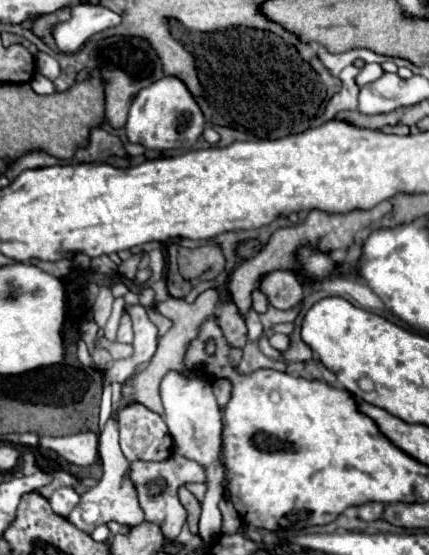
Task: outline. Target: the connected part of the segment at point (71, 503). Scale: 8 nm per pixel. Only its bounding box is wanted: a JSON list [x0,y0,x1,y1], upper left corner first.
[50,488,80,516]

